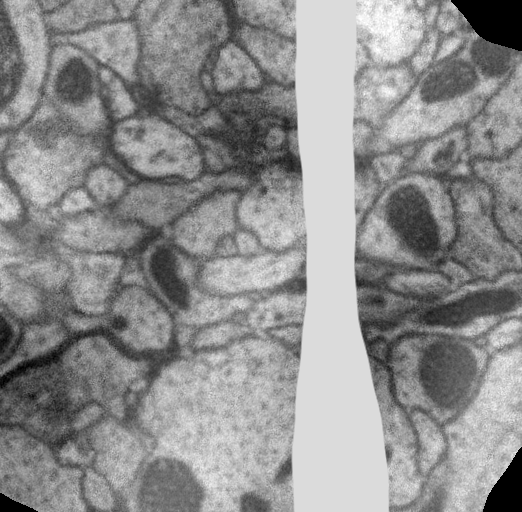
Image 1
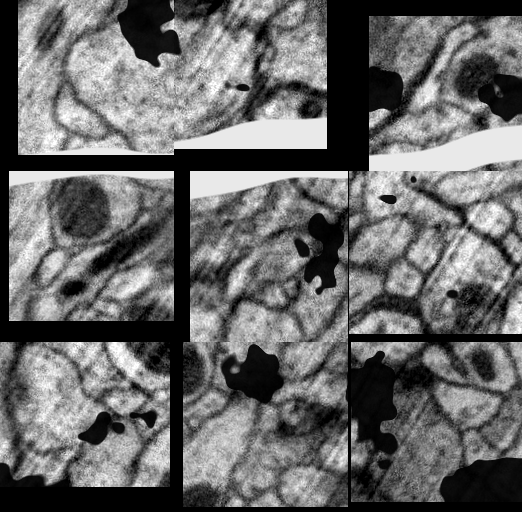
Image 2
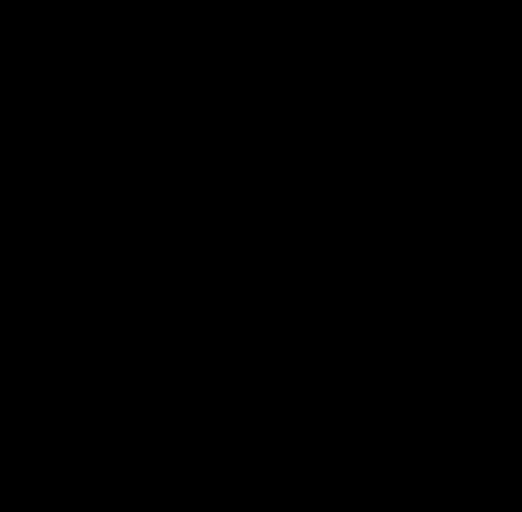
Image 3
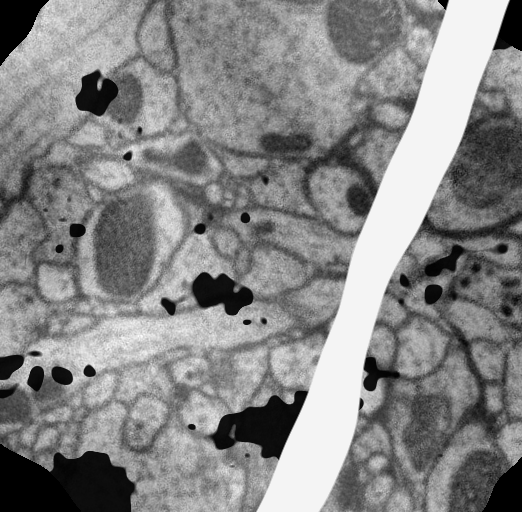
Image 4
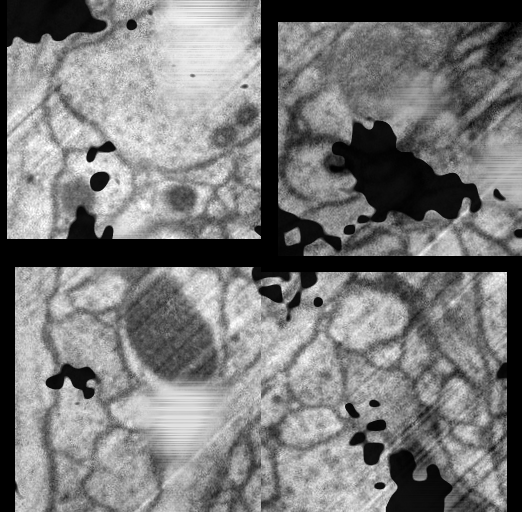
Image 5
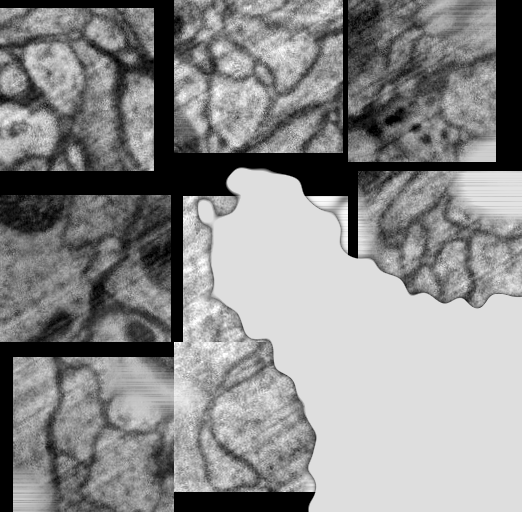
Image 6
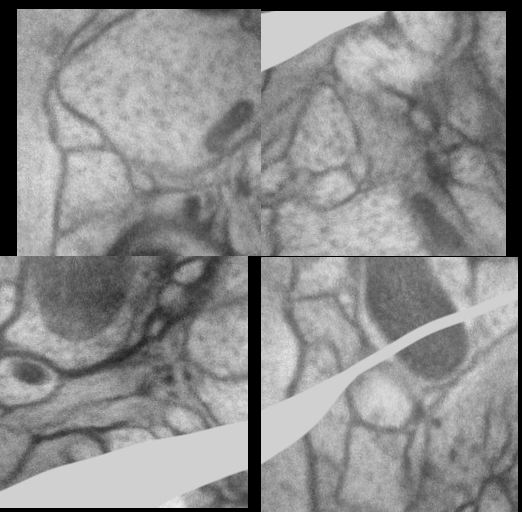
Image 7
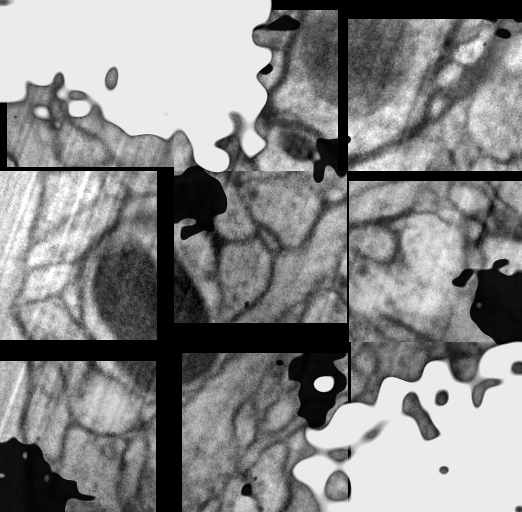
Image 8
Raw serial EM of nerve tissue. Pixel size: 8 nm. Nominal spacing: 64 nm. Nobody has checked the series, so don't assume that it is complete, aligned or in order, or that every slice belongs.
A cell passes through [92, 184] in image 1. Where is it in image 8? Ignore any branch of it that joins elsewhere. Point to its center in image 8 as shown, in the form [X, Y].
[377, 241]

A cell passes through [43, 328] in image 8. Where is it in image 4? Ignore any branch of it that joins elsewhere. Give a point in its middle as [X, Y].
[60, 196]

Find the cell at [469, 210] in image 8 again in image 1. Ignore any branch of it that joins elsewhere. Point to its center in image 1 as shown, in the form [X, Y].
[0, 198]

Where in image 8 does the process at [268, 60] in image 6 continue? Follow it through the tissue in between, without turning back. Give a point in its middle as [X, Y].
[289, 208]

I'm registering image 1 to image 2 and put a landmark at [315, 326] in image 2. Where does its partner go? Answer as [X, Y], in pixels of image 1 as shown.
[224, 205]

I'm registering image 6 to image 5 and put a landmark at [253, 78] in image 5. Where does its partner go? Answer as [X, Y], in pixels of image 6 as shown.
[68, 290]

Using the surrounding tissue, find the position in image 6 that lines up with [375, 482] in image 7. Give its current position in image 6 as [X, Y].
[122, 477]

